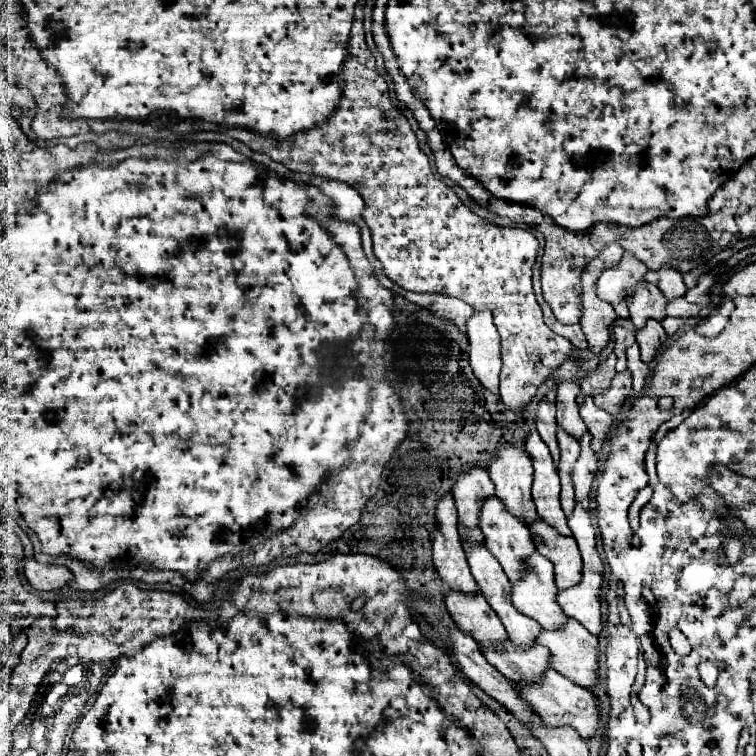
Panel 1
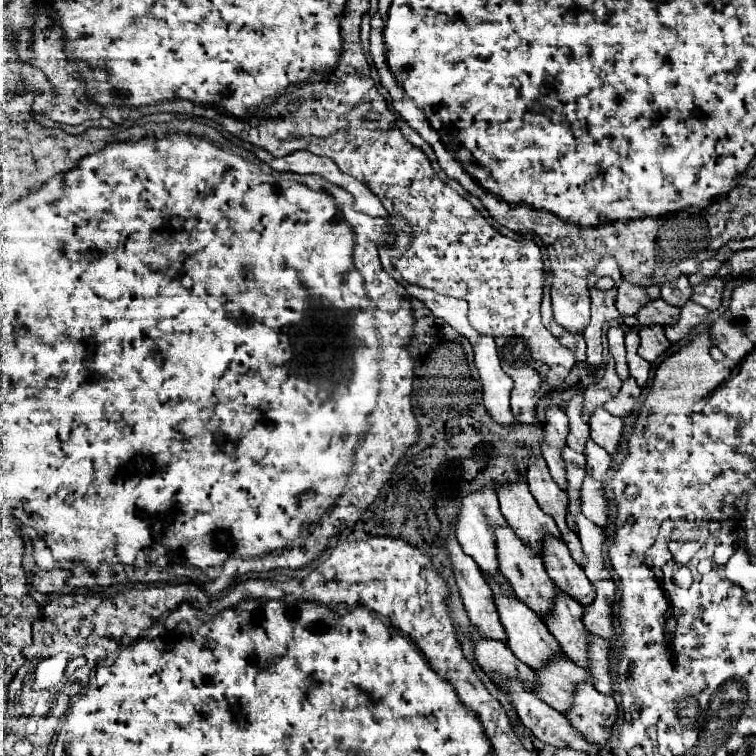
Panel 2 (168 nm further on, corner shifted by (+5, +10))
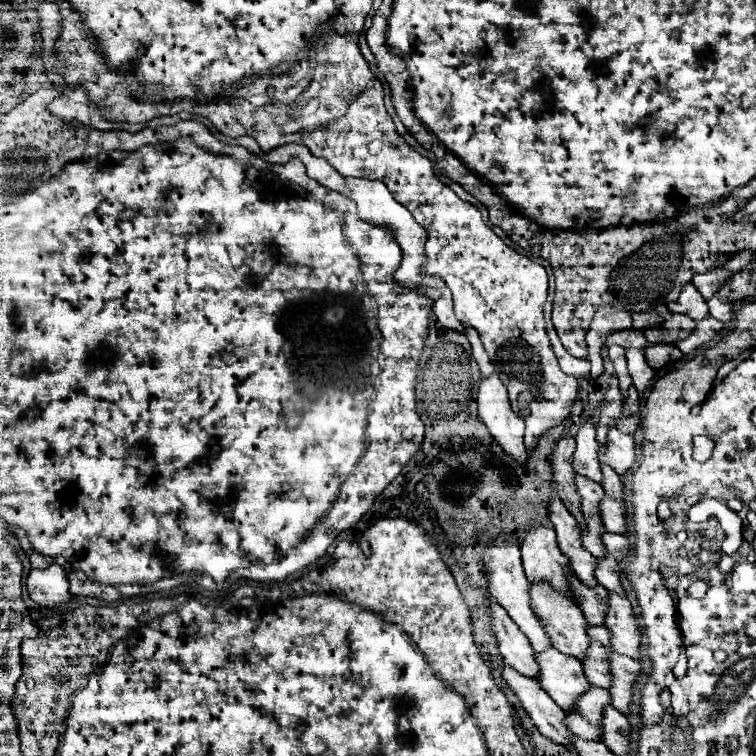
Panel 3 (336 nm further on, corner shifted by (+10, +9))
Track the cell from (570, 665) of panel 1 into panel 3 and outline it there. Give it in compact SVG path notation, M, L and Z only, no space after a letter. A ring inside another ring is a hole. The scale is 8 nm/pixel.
M611 652L611 674L613 674L613 686L609 690L613 696L611 706L621 710L623 714L631 714L631 694L639 672L641 664L637 660Z

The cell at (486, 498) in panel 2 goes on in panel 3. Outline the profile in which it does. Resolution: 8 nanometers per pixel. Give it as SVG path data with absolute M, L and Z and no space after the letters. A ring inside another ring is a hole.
M501 534L501 538L497 538L489 546L485 546L483 564L485 564L487 576L489 576L489 592L491 592L491 596L505 608L505 612L511 616L511 620L527 634L527 638L531 640L533 650L535 652L543 652L543 650L551 648L551 638L547 636L545 626L539 622L539 618L531 610L531 600L529 600L529 586L531 584L527 582L523 566L521 566L519 546L513 544L509 536Z

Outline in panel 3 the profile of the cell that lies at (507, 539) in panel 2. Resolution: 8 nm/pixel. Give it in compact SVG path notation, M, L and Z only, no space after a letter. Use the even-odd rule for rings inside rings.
M547 582L531 584L531 606L533 606L535 614L539 616L539 620L545 624L545 630L547 630L549 638L553 640L553 646L567 656L583 660L587 654L587 648L589 648L589 636L587 636L589 622L585 620L581 610L571 600L567 600L563 594L555 592Z

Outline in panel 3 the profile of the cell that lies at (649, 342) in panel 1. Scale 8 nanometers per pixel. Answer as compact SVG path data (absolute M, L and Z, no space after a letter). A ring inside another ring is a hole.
M649 346L645 348L645 358L653 370L659 370L671 362L681 360L683 354L677 350L677 346Z

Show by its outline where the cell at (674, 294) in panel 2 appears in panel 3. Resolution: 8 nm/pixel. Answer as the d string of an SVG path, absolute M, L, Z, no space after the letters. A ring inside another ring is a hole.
M685 284L679 300L671 302L667 306L669 306L671 312L675 312L675 314L687 314L693 320L703 320L703 318L709 316L707 302L705 302L705 298L699 294L699 290L693 284Z

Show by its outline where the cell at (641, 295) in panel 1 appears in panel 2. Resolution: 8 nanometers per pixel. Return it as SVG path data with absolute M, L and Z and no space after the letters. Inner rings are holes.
M662 299L648 301L636 315L640 325L648 325L648 323L666 325L666 321L674 321L674 317L678 317L678 307L662 301Z

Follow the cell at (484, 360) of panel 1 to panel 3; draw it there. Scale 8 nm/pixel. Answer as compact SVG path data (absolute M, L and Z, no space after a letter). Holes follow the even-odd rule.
M497 374L483 378L479 396L479 418L485 422L493 438L501 444L501 448L519 464L527 462L527 450L523 444L523 422L513 414L507 390Z

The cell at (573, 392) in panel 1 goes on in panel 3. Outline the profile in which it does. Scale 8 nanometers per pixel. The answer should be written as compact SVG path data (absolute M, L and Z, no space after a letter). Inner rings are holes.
M581 424L579 434L577 434L577 450L575 450L575 472L583 474L587 478L591 478L593 482L601 482L603 474L601 474L601 462L599 462L599 454L601 444L595 440L595 426L593 424Z

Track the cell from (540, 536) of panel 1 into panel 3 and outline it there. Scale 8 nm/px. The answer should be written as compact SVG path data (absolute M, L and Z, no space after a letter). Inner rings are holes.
M569 576L569 584L573 594L577 596L577 604L581 612L585 614L587 622L591 626L603 626L605 624L605 614L607 614L607 604L609 604L609 592L603 586L587 588L577 576Z

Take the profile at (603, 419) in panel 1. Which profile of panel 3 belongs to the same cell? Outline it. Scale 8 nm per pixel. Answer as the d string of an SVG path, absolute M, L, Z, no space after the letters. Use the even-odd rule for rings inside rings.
M617 428L609 430L609 442L603 448L605 448L605 454L601 454L599 460L607 466L613 466L613 470L619 476L623 476L627 470L631 470L633 464L637 462L633 436L621 434Z

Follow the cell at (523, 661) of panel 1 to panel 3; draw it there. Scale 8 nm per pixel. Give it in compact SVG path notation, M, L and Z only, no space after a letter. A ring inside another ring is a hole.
M593 686L587 694L583 694L577 702L575 712L567 712L567 726L569 730L585 740L601 740L601 718L603 706L611 704L609 690Z

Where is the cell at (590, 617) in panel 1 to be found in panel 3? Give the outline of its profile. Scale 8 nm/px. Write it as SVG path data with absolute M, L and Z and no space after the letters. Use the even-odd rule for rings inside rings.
M611 592L605 626L611 632L613 650L629 658L641 660L641 630L627 598Z

